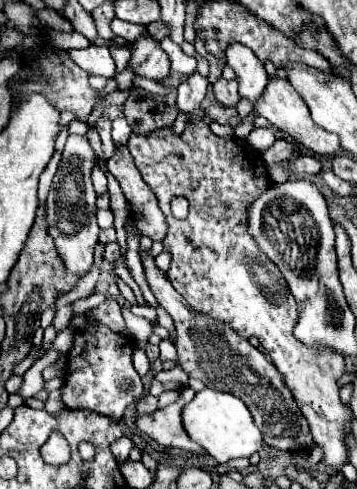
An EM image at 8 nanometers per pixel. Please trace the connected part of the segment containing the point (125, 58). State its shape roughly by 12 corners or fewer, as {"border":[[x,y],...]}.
{"border":[[131,44],[111,48],[117,72],[129,62]]}

